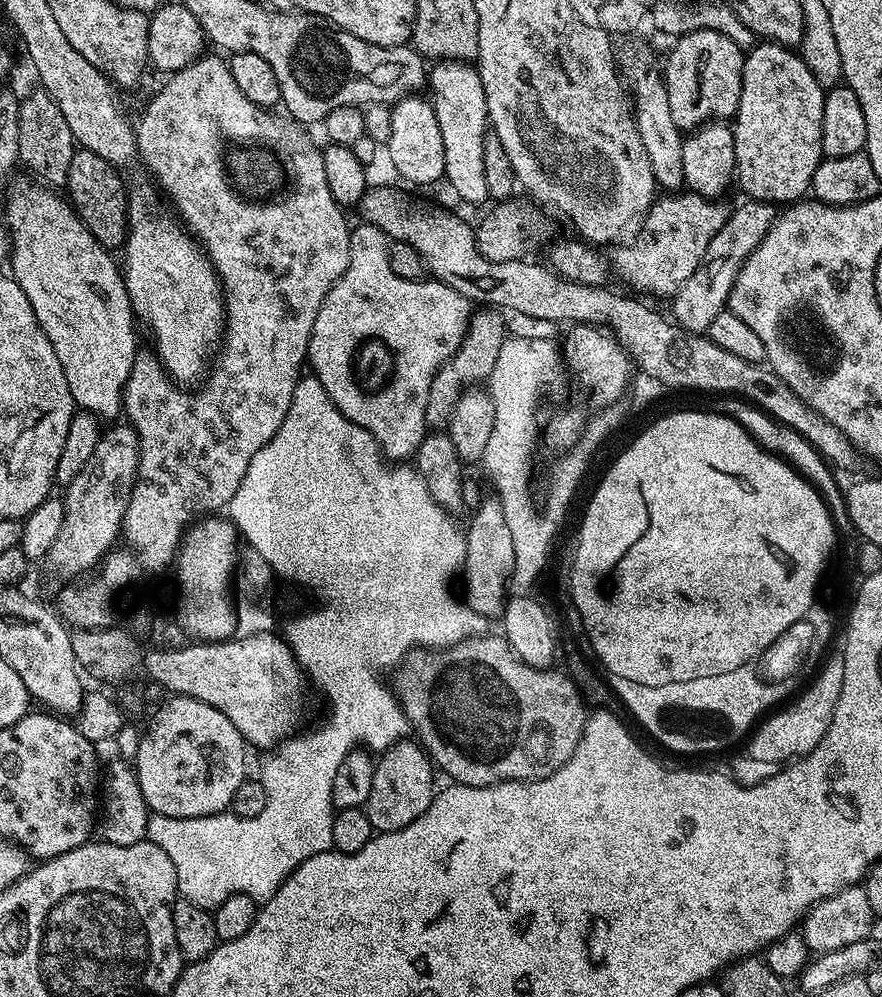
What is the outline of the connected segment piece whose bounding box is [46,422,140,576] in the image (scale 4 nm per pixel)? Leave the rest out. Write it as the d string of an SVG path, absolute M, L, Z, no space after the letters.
M120 423L112 426L117 428L109 432L107 429L101 435L98 446L94 446L90 462L82 466L78 478L68 483L65 491L68 493L63 493L62 530L58 530L58 538L50 546L46 557L46 565L56 576L76 576L87 568L95 569L115 545L112 543L121 535L128 495L136 483L140 439L127 423Z

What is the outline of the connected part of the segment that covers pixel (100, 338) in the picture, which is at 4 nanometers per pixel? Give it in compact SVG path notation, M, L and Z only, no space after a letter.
M18 180L11 185L10 191L7 193L7 195L9 194L8 205L2 208L2 214L8 220L8 234L12 238L10 275L13 280L18 282L18 286L22 286L22 294L26 294L26 298L30 298L30 306L34 306L34 318L42 326L46 338L50 338L50 342L54 346L54 354L58 354L58 362L62 362L62 374L66 374L66 386L70 386L70 394L74 398L77 409L92 412L104 422L115 421L117 419L115 416L119 417L124 407L124 387L130 378L130 370L134 366L138 355L138 349L136 349L137 325L134 323L132 303L124 285L121 269L118 267L117 261L116 264L112 261L113 253L109 249L103 248L96 241L94 234L90 234L88 227L81 222L80 215L77 214L76 209L72 207L71 203L59 191L53 190L40 182L31 184L28 180Z

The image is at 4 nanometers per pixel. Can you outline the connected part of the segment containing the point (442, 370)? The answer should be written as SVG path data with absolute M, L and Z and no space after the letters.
M496 310L477 311L468 324L467 334L459 350L436 371L426 398L426 426L429 429L445 429L452 417L458 398L469 388L483 385L488 375L494 370L494 362L498 362L498 350L502 350L506 339L504 320L500 316L503 315Z

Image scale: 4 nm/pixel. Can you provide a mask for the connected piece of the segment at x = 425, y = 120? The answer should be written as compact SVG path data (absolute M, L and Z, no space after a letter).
M420 94L408 96L391 105L391 110L390 138L386 151L392 159L393 170L412 184L432 184L435 180L443 181L446 150L442 150L442 130L438 130L438 118L432 109L431 99Z

